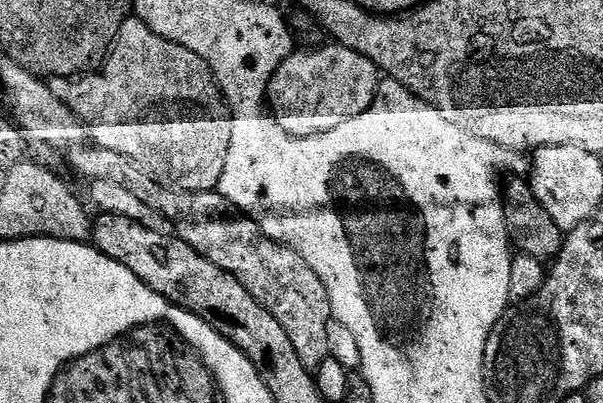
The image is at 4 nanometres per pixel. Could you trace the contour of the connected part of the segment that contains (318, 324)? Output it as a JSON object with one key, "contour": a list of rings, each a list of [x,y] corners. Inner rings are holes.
{"contour":[[[87,142],[75,145],[66,157],[76,177],[84,176],[87,182],[100,180],[125,186],[125,190],[145,202],[149,210],[157,210],[157,214],[166,218],[174,235],[193,246],[197,254],[236,276],[241,286],[245,286],[245,290],[249,290],[249,294],[253,294],[253,298],[257,298],[257,302],[261,302],[261,306],[265,306],[265,310],[269,310],[269,314],[285,326],[285,334],[289,334],[297,350],[297,358],[301,358],[306,368],[317,369],[332,355],[327,327],[332,327],[333,317],[329,294],[321,278],[313,274],[309,265],[292,248],[270,240],[251,217],[242,214],[230,216],[227,199],[220,192],[178,192],[176,188],[166,188],[145,174],[135,160],[125,158],[125,154]]]}

